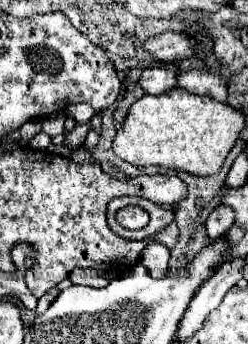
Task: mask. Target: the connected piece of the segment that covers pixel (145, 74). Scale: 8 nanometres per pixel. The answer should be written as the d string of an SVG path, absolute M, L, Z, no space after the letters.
M154 65L154 67L148 67L148 69L142 71L142 75L138 79L138 85L148 95L162 95L168 89L176 87L176 73L170 73L164 67Z

